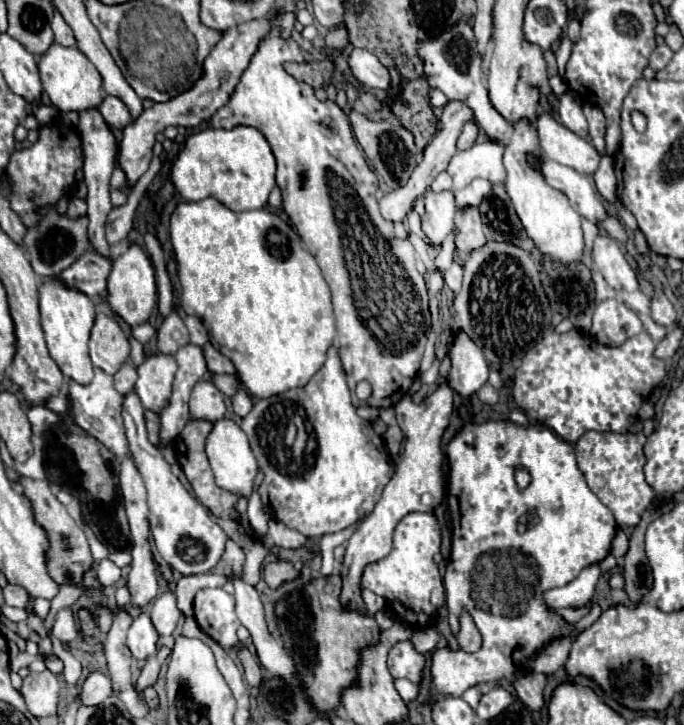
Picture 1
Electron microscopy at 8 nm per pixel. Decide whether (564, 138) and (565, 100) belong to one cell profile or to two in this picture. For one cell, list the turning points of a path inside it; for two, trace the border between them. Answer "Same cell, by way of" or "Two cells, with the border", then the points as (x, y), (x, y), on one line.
Two cells, with the border (555, 113), (557, 120), (564, 127), (576, 133), (578, 137), (588, 139)

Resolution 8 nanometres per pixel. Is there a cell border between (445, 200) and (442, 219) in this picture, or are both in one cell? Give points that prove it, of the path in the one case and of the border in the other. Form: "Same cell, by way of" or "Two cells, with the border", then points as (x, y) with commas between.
Same cell, by way of (442, 210)

